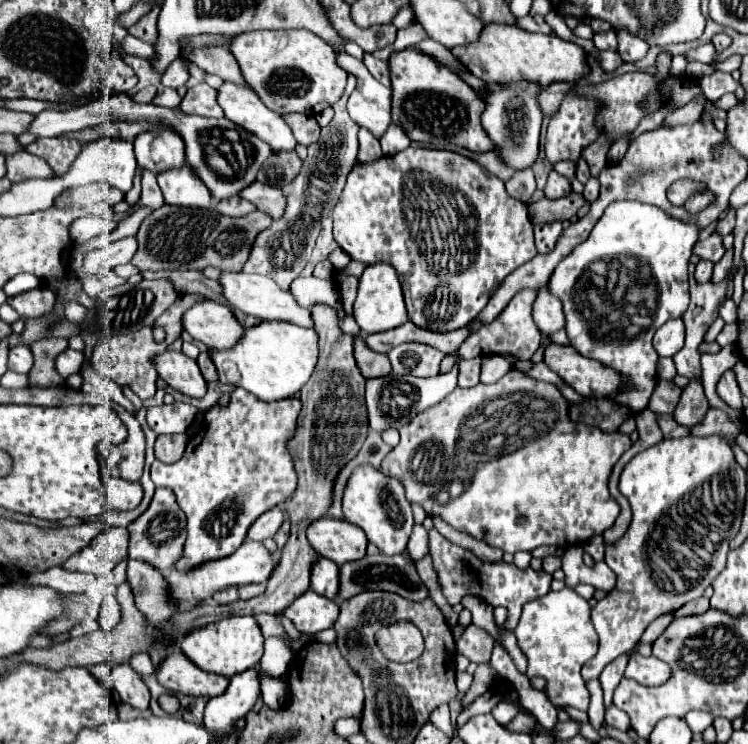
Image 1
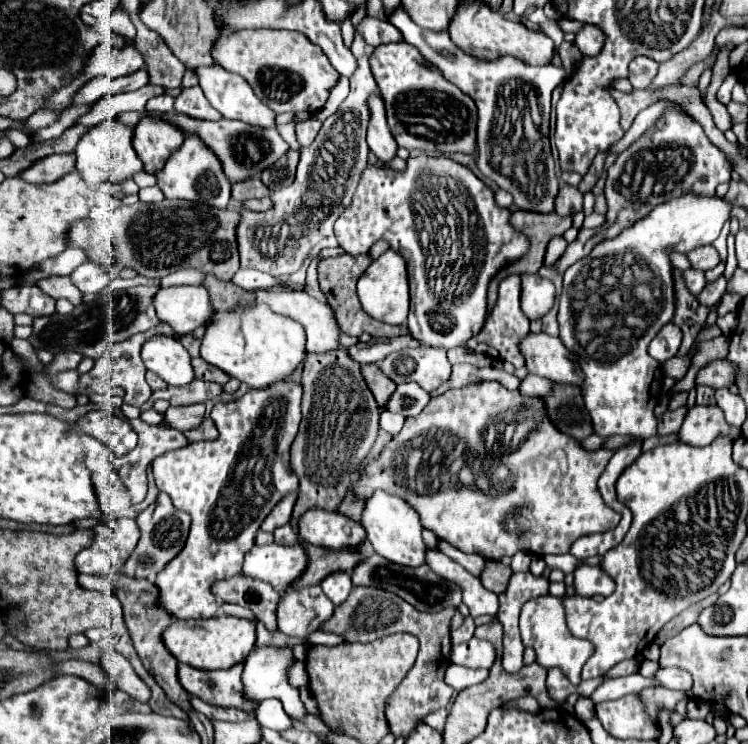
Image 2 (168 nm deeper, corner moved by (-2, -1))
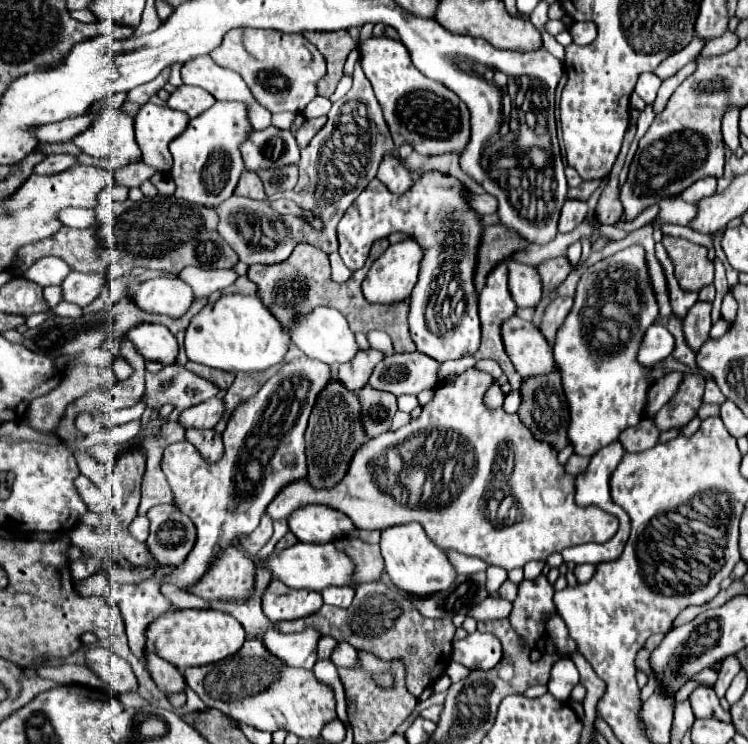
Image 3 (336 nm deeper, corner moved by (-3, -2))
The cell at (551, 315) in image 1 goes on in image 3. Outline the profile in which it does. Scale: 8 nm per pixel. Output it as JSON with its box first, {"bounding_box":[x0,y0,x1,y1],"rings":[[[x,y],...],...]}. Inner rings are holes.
{"bounding_box":[509,261,541,307],"rings":[[[509,261],[509,293],[519,307],[537,307],[541,299],[541,279],[535,267]]]}

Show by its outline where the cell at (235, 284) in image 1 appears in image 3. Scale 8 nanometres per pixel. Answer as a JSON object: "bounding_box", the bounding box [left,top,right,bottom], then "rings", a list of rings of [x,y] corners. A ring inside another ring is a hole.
{"bounding_box":[289,307,359,365],"rings":[[[319,307],[315,311],[311,311],[311,315],[305,315],[305,317],[299,317],[299,319],[293,319],[291,321],[291,327],[289,327],[289,335],[291,335],[291,341],[311,359],[317,359],[317,361],[323,361],[323,363],[329,363],[329,365],[341,365],[341,363],[347,363],[351,361],[357,351],[359,351],[359,345],[355,341],[355,335],[353,331],[349,329],[347,325],[347,319],[331,309],[331,307]]]}

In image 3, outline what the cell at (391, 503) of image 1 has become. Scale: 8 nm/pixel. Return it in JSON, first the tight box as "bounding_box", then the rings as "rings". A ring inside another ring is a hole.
{"bounding_box":[381,523,457,597],"rings":[[[419,523],[389,527],[381,533],[381,555],[385,559],[385,573],[391,583],[409,597],[429,597],[453,585],[457,571],[447,557],[447,551],[435,547]]]}

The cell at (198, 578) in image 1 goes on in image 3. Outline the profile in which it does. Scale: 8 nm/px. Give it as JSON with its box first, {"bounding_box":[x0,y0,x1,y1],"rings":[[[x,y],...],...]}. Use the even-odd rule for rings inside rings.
{"bounding_box":[265,543,355,591],"rings":[[[297,543],[279,555],[271,555],[271,559],[265,563],[265,567],[271,571],[271,575],[279,581],[283,581],[291,589],[311,589],[311,591],[323,591],[329,585],[343,587],[343,585],[355,585],[355,563],[349,555],[345,555],[341,549],[337,549],[333,543]]]}

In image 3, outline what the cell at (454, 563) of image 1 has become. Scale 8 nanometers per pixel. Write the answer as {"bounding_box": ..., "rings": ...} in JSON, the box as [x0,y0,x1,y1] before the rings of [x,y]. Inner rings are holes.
{"bounding_box":[509,575,557,647],"rings":[[[539,575],[533,581],[525,579],[519,585],[519,595],[513,603],[509,621],[529,647],[537,645],[537,641],[545,635],[545,621],[557,613],[553,593],[555,589],[545,575]]]}

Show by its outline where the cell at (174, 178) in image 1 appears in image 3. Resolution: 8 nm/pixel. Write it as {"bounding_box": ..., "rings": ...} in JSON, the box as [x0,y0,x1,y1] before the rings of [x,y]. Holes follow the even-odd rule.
{"bounding_box":[169,101,253,207],"rings":[[[217,101],[203,115],[191,119],[187,129],[169,143],[169,151],[175,161],[171,169],[171,177],[177,185],[175,197],[205,207],[215,207],[223,199],[229,199],[241,171],[245,169],[239,147],[247,141],[247,135],[251,131],[253,127],[245,103]]]}

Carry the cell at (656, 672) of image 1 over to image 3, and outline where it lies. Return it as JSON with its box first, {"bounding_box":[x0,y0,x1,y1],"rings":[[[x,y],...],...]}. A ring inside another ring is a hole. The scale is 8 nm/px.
{"bounding_box":[691,687,729,721],"rings":[[[699,687],[691,693],[691,705],[693,705],[693,713],[695,719],[721,719],[721,721],[729,721],[729,713],[719,705],[719,697],[715,695],[713,689],[707,687]]]}

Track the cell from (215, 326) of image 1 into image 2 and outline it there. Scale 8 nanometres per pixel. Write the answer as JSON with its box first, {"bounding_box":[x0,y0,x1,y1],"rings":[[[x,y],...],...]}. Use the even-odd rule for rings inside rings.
{"bounding_box":[154,286,216,336],"rings":[[[204,286],[160,288],[154,296],[154,308],[158,318],[168,322],[180,336],[208,326],[216,314]]]}

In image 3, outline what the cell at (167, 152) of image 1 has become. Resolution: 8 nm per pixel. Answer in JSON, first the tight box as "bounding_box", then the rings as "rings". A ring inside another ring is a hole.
{"bounding_box":[135,103,189,173],"rings":[[[145,103],[135,115],[135,135],[143,161],[157,171],[167,173],[173,165],[169,143],[185,131],[189,117],[183,111]]]}

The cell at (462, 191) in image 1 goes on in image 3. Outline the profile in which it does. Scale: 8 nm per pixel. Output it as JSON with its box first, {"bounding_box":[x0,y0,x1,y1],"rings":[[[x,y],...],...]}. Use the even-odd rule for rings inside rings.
{"bounding_box":[337,171,483,363],"rings":[[[435,171],[423,173],[407,195],[391,195],[379,179],[373,179],[347,209],[337,227],[339,255],[351,271],[365,265],[371,245],[377,239],[389,237],[395,231],[411,233],[423,247],[425,257],[419,281],[411,293],[409,327],[417,349],[439,363],[473,355],[481,343],[475,307],[477,291],[471,283],[471,271],[475,267],[475,243],[479,243],[479,231],[483,231],[483,227],[479,217],[467,211],[467,203],[459,199],[459,191],[465,191],[465,187],[457,179]]]}

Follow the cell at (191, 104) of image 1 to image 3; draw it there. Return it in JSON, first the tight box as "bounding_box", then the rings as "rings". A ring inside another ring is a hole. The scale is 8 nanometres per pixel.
{"bounding_box":[167,85,215,117],"rings":[[[181,85],[181,87],[177,87],[177,89],[171,93],[169,101],[167,101],[167,105],[169,105],[171,109],[179,109],[179,111],[187,113],[189,117],[201,115],[201,113],[207,111],[213,103],[215,103],[215,97],[213,97],[211,93],[207,93],[207,91],[199,89],[199,87],[191,87],[191,85]]]}

